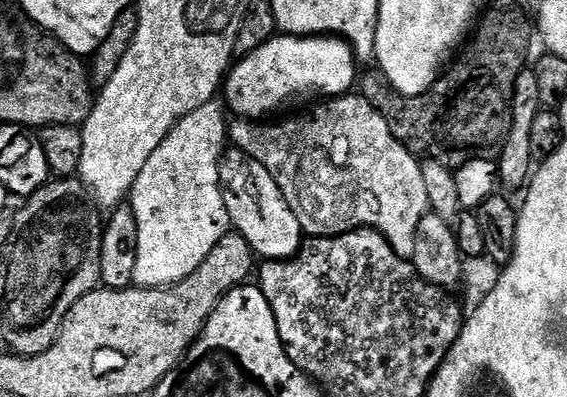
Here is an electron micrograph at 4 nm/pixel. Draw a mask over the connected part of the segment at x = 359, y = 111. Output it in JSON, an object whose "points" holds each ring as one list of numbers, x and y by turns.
{"points":[[365,96,332,97,315,104,311,109,314,109,311,113,302,113,299,117,288,118,287,121,274,121,278,119,235,120,228,129,229,140,237,148,243,149,253,161,259,161,264,163,264,167,268,167,268,175,276,179,288,207,322,205,320,203,320,157,322,153,326,153,326,159,334,159,332,157,332,151,334,151,338,155,336,157,338,167,346,167,342,171,352,173,358,179,356,181,358,217,362,221,370,221,370,223,374,221,374,230,384,234,386,242,397,251,398,256,413,258,416,247,416,227,420,227,420,219,430,209,419,158,397,141,392,131,389,130,388,123,384,121,384,117,372,107,372,103,366,101]]}

